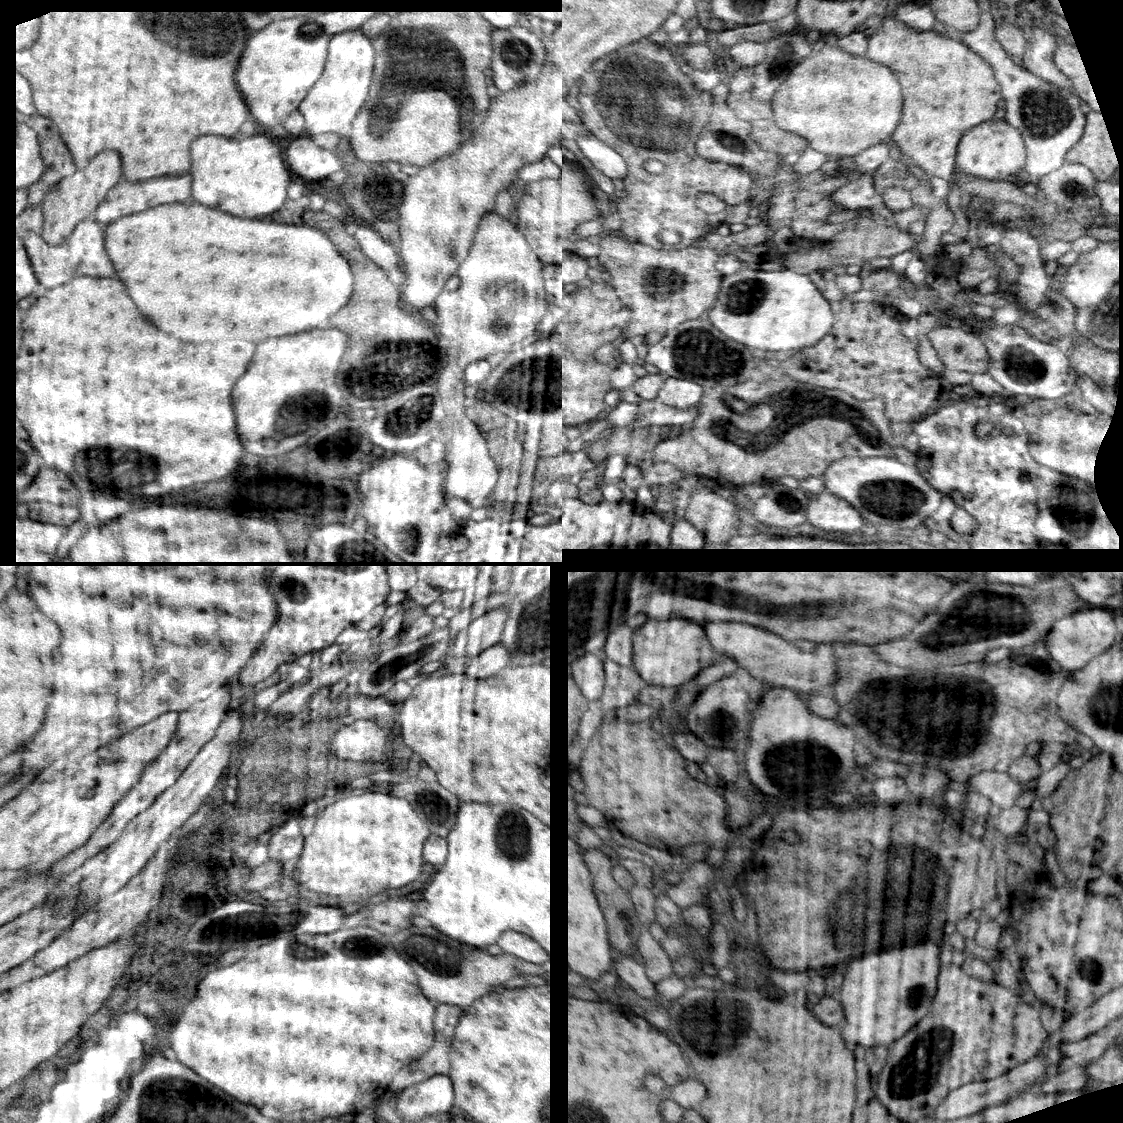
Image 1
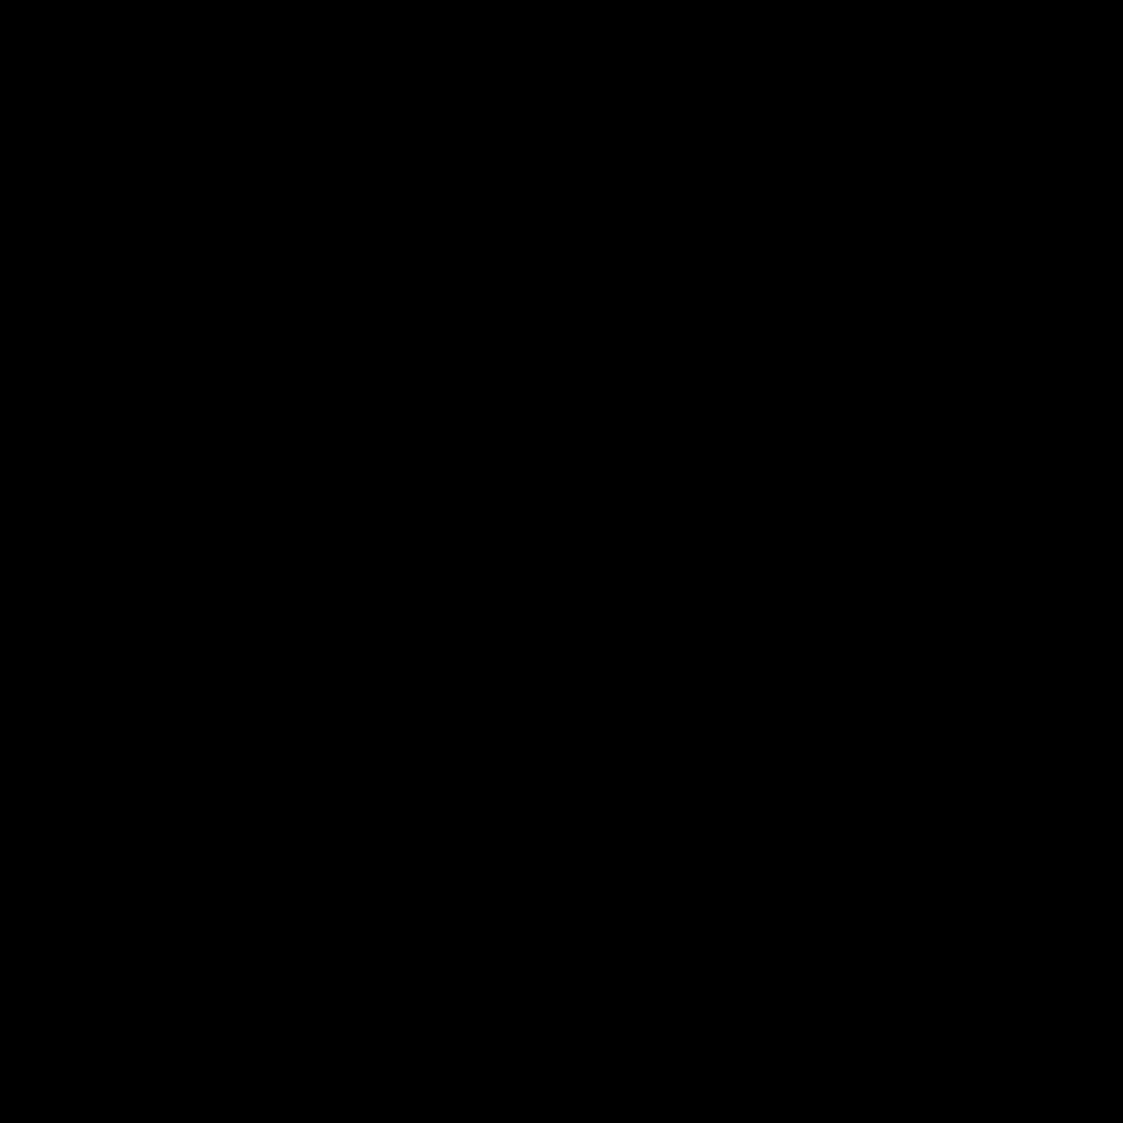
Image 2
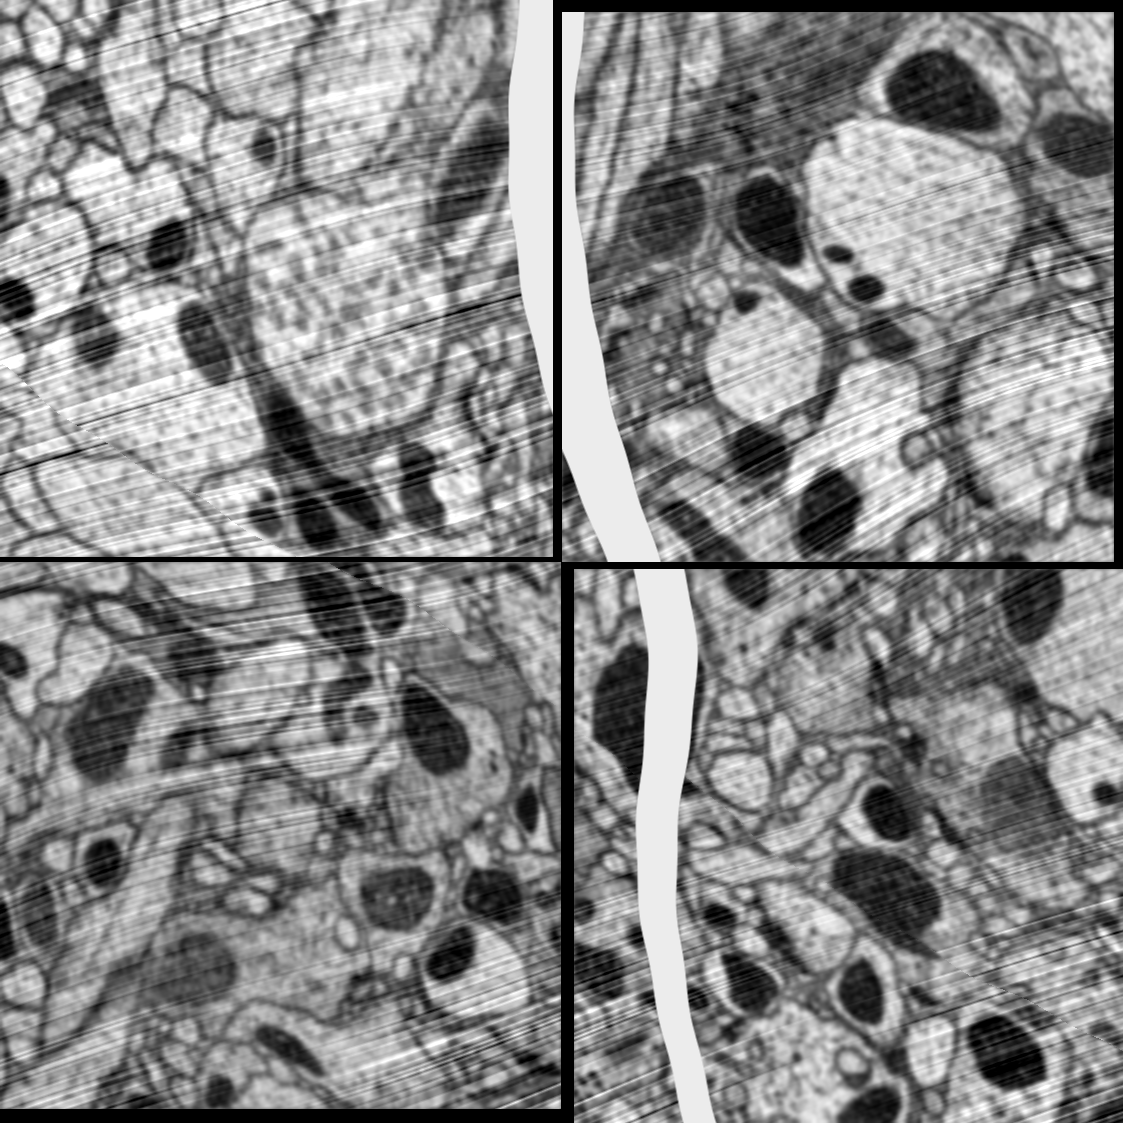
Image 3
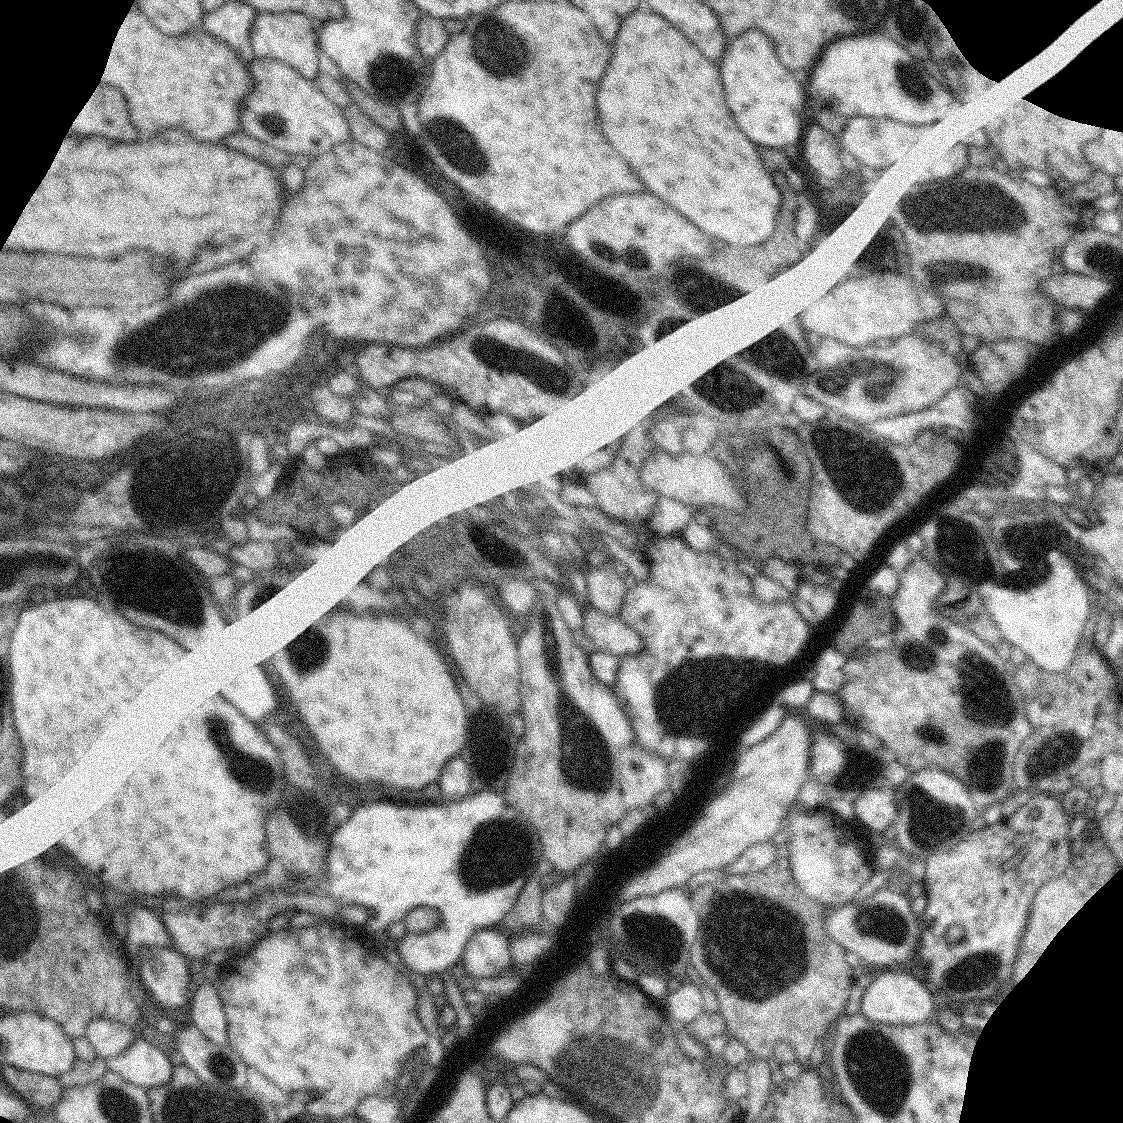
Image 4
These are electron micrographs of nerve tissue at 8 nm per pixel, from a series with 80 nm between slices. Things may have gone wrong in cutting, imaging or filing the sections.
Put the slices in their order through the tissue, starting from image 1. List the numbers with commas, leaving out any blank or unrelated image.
1, 3, 4

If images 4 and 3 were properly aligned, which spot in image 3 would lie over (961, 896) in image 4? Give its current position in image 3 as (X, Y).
(810, 1046)

